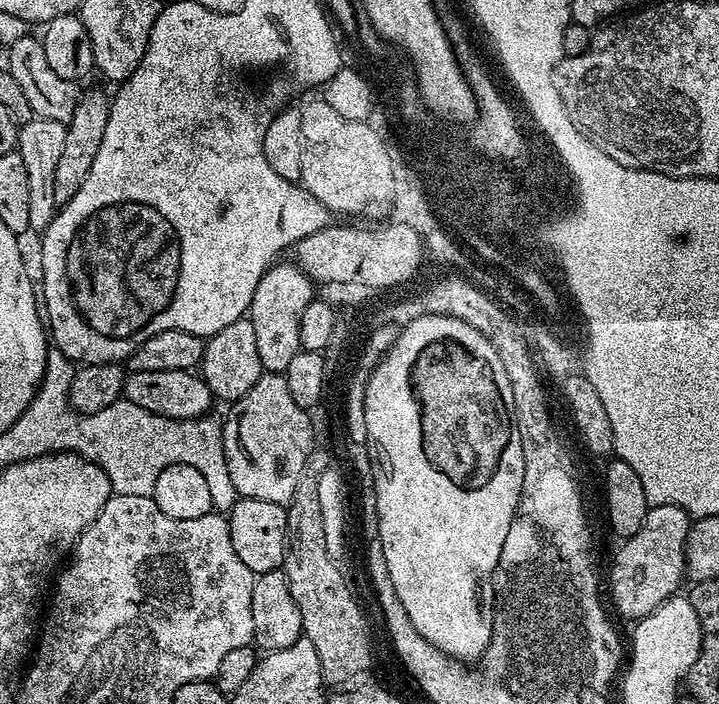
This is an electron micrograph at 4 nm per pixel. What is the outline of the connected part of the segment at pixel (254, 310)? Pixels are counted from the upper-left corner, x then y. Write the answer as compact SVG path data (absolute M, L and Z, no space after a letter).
M273 263L272 267L266 270L266 274L262 274L258 282L258 290L254 290L254 298L250 302L246 316L254 326L258 358L265 372L283 374L286 366L290 366L290 362L294 359L294 354L302 350L300 347L302 314L314 298L314 292L312 292L314 281L308 273L301 270L299 264L280 263Z

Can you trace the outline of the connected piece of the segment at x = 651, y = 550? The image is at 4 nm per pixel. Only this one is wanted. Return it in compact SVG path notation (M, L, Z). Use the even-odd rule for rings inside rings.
M654 504L649 507L646 518L640 526L641 533L632 540L631 544L620 554L616 562L615 591L616 596L611 600L615 611L631 622L639 622L643 616L649 616L659 604L679 593L680 583L685 583L686 573L686 534L690 530L693 517L686 510L669 504Z

